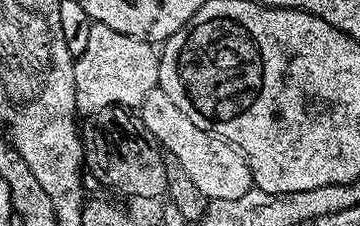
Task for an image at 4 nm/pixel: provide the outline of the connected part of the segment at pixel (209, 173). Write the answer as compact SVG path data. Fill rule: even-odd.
M159 86L146 94L146 98L138 105L138 115L146 130L154 134L161 149L167 155L178 158L182 170L190 174L194 186L198 186L198 190L202 190L202 194L206 194L209 200L242 198L242 194L253 191L250 166L244 155L227 140L202 130L202 126L194 126L194 122L190 122L190 118L186 118L186 114L182 114L182 110L178 110L170 98L166 98Z

